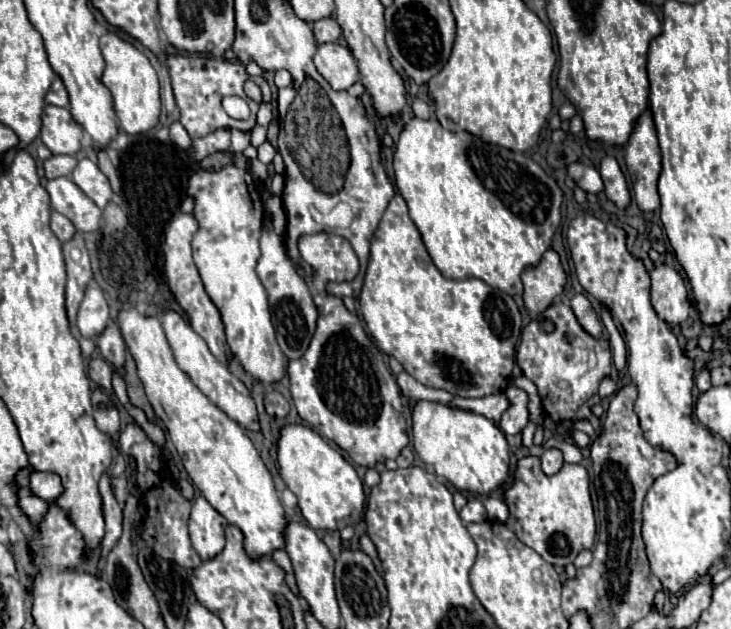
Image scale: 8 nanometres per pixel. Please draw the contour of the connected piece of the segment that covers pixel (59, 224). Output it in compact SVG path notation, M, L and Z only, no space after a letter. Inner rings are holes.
M51 211L51 231L59 237L59 241L69 241L75 233L75 227L65 215Z

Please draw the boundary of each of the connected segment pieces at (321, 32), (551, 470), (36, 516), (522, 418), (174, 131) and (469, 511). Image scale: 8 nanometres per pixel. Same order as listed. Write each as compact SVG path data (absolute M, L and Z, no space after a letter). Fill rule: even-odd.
M333 17L319 19L311 27L313 27L313 35L315 35L317 43L329 43L329 41L337 41L341 37L341 27Z
M547 449L541 457L541 469L545 475L555 475L563 467L563 455L559 449Z
M21 471L19 475L17 475L17 483L19 483L19 507L37 523L43 515L45 515L45 511L47 511L47 503L45 501L41 501L41 499L37 499L37 497L31 497L31 493L29 493L29 487L27 487L27 471Z
M509 387L507 397L511 401L511 407L503 413L499 427L505 435L517 435L517 433L521 433L521 429L529 421L527 419L529 417L529 413L527 413L527 393L523 393L517 387Z
M175 121L175 123L171 123L171 135L169 135L169 139L177 145L177 147L181 147L183 151L189 151L191 149L191 137L187 135L187 131L185 131L185 127L179 123L179 121Z
M471 497L467 501L467 505L461 509L459 515L465 523L483 523L483 521L487 521L487 511L485 511L481 499L477 499L477 497Z

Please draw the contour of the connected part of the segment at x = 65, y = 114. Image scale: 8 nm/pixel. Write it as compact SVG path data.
M45 105L39 137L53 155L75 155L81 149L83 129L73 121L69 109Z

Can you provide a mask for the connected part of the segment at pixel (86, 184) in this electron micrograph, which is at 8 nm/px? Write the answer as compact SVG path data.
M81 159L77 163L73 171L73 181L99 209L103 209L113 199L113 191L107 177L89 159Z

